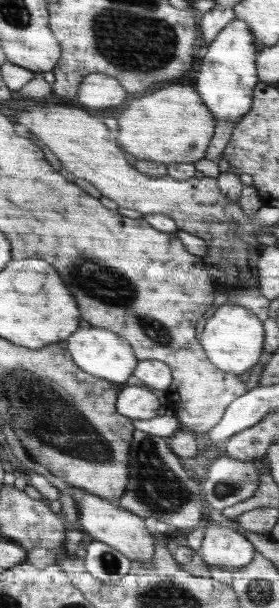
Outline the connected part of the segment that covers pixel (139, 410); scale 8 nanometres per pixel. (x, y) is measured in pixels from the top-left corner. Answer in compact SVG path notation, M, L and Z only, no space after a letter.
M123 385L120 391L118 408L122 415L132 419L153 419L160 407L158 397L146 387Z

